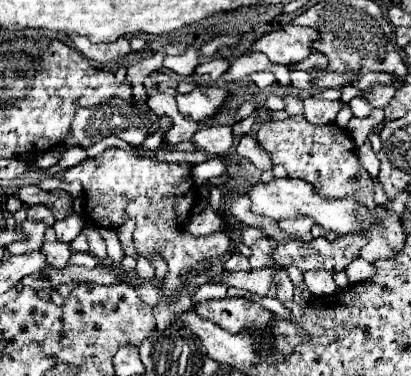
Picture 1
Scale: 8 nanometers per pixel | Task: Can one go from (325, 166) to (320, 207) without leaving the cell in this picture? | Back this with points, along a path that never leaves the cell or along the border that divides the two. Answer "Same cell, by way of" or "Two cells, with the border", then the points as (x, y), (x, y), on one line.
Two cells, with the border (288, 177), (309, 182), (316, 189), (316, 192), (320, 193), (320, 196), (330, 197), (331, 199), (355, 197), (360, 204), (374, 210)

